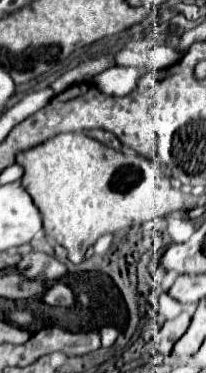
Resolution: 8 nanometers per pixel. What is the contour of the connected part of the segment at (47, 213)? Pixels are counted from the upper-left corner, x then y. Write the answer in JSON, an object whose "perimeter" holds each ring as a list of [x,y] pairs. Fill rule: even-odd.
{"perimeter":[[[62,133],[34,149],[22,151],[16,157],[16,163],[24,169],[22,187],[30,193],[34,205],[40,209],[46,235],[50,235],[58,245],[66,247],[68,259],[76,265],[82,263],[86,249],[92,247],[98,237],[106,233],[116,233],[142,221],[166,217],[168,213],[184,209],[186,205],[184,193],[170,185],[170,179],[162,175],[162,171],[152,159],[142,155],[126,157],[124,153],[86,137],[86,133]]]}

